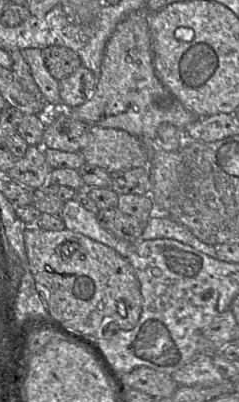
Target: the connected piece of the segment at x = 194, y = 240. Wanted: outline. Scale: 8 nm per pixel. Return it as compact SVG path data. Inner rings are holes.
M153 214L148 219L141 240L152 239L175 239L212 258L216 258L213 245L199 240L188 228L175 221L169 214Z

